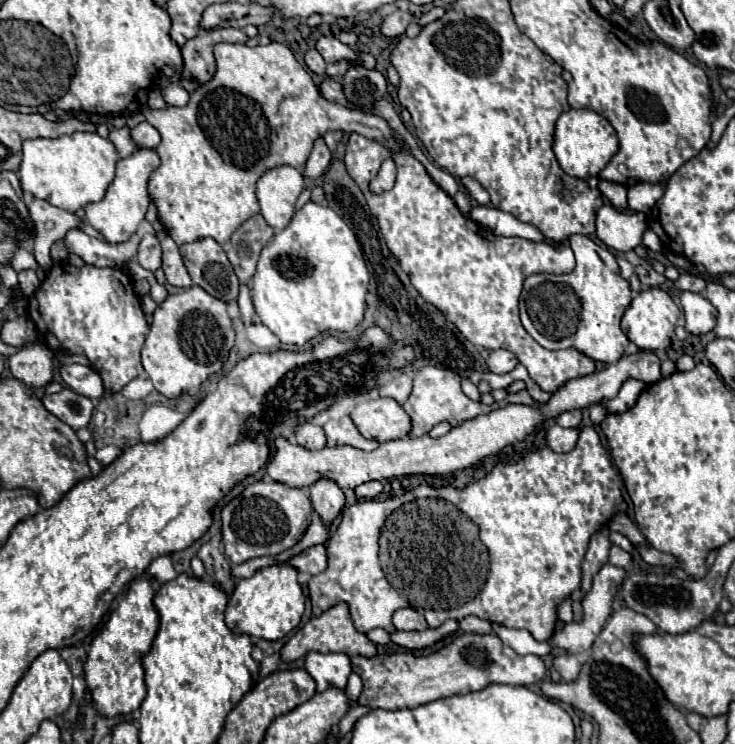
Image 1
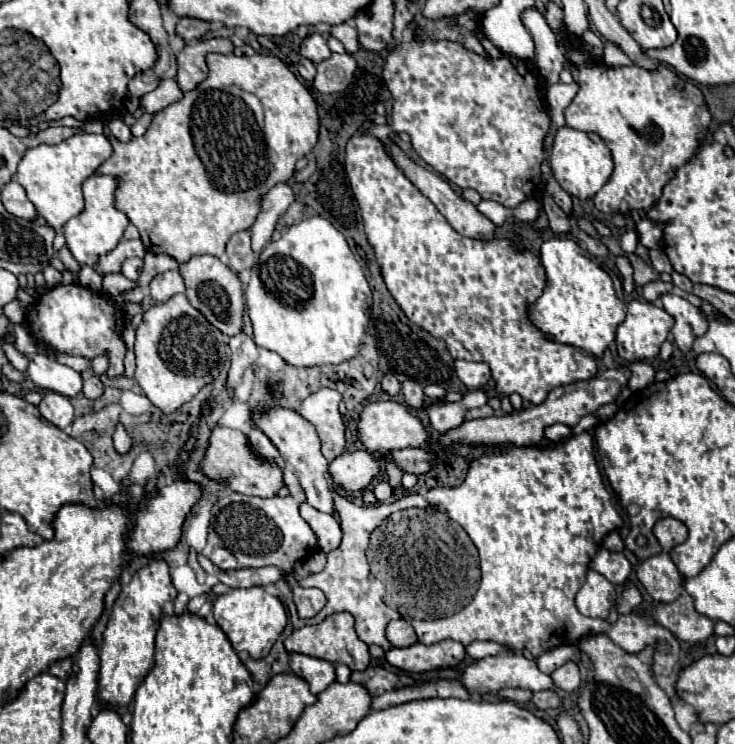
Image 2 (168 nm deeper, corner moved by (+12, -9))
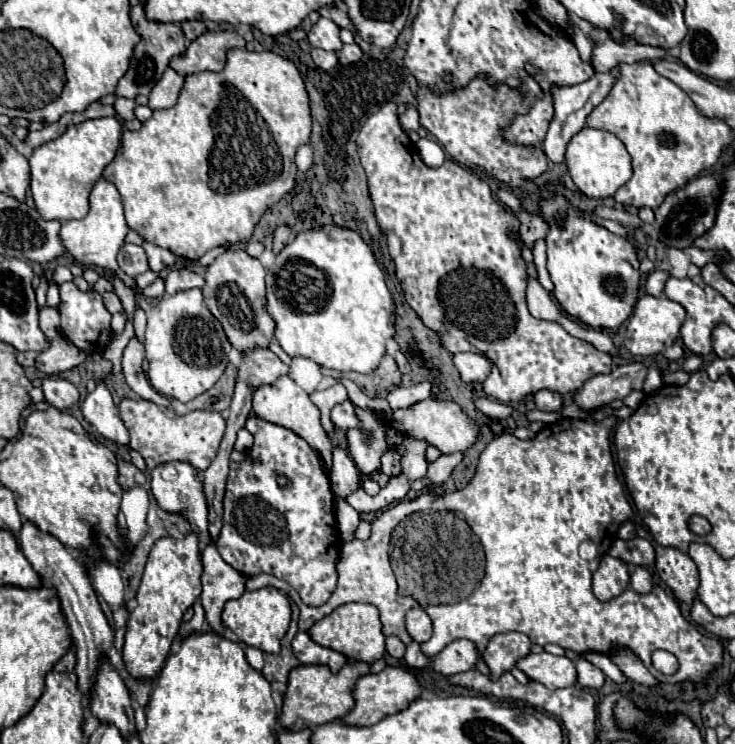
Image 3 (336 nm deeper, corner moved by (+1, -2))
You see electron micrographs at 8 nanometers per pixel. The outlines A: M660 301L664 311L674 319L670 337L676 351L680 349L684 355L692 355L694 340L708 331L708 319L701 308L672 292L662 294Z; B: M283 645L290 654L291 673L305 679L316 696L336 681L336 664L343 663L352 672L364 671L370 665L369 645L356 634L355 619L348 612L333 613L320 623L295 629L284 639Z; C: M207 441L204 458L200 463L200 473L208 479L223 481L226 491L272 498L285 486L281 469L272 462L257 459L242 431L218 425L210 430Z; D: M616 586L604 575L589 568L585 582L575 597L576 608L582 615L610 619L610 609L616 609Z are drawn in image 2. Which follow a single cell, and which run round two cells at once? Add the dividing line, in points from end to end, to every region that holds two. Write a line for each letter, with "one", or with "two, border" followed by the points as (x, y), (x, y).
A: one
B: two, border (289, 653), (293, 651), (302, 652), (329, 660), (335, 664)
C: one
D: one

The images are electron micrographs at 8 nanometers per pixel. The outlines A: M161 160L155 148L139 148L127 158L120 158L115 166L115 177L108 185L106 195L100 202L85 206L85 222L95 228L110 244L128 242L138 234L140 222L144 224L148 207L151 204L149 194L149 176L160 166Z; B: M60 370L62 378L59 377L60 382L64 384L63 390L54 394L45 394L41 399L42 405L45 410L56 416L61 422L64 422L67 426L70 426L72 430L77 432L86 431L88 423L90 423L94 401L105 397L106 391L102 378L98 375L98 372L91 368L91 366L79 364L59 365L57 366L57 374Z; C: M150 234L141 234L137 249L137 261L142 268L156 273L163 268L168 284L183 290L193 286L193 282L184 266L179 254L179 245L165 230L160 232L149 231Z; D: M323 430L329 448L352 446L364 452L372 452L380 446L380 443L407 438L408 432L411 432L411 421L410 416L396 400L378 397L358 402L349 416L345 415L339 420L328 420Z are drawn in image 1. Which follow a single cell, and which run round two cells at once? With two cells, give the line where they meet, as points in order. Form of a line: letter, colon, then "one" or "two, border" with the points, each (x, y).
A: one
B: two, border (64, 386), (79, 393), (94, 400)
C: two, border (155, 232), (161, 248), (162, 266)
D: two, border (349, 416), (357, 431), (363, 437), (376, 440), (379, 443)

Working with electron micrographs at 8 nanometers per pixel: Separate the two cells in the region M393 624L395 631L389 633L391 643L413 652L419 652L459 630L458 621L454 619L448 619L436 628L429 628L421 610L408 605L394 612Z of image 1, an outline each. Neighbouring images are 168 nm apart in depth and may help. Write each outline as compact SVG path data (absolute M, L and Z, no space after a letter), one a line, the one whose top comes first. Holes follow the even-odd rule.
M408 605L405 606L405 608L400 608L394 612L393 624L395 630L405 632L422 631L429 627L421 610L417 610L415 607Z
M448 619L436 628L428 627L426 630L410 632L395 630L389 633L389 636L391 643L404 647L405 650L419 652L421 649L425 649L435 644L435 642L445 639L450 634L454 634L457 630L459 630L458 621Z

